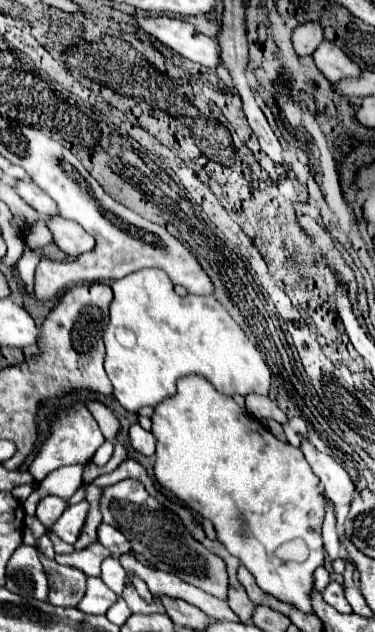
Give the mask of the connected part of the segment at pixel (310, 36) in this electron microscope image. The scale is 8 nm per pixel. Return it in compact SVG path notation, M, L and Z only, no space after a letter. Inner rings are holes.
M305 22L305 24L297 26L293 32L293 46L299 56L313 54L313 50L317 50L317 46L323 40L325 40L323 26L319 22Z

